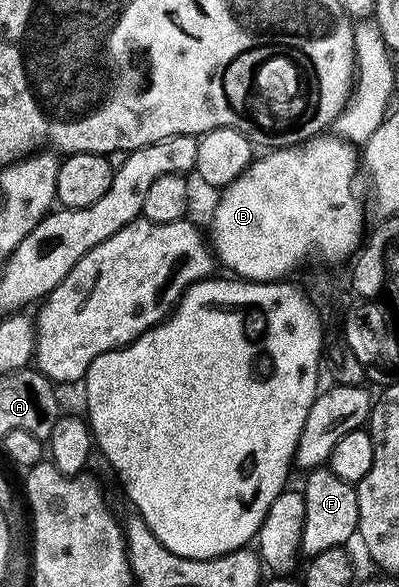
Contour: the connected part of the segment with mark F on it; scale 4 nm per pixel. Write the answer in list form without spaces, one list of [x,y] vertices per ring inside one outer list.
[[[328,466],[312,469],[303,487],[305,498],[305,517],[301,531],[301,552],[306,557],[323,554],[323,550],[348,545],[348,540],[358,535],[359,502],[357,489],[339,478]]]

